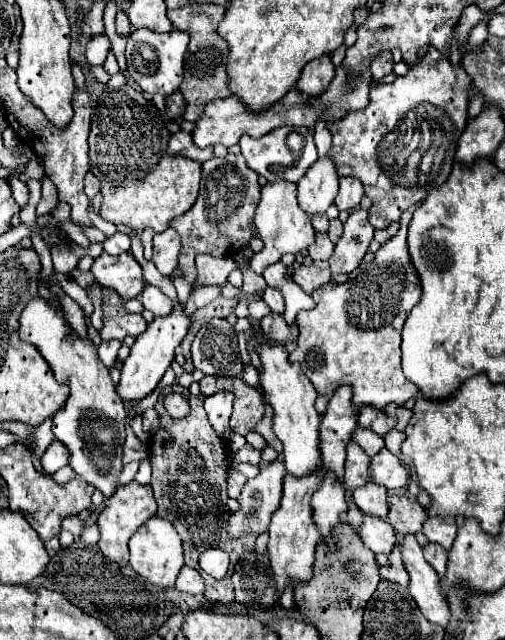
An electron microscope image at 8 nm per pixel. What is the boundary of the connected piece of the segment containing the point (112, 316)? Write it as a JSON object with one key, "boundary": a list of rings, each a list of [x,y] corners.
{"boundary":[[[103,287],[103,327],[99,329],[101,341],[123,339],[127,335],[139,335],[147,327],[147,321],[141,315],[131,315],[125,311],[121,297]]]}

